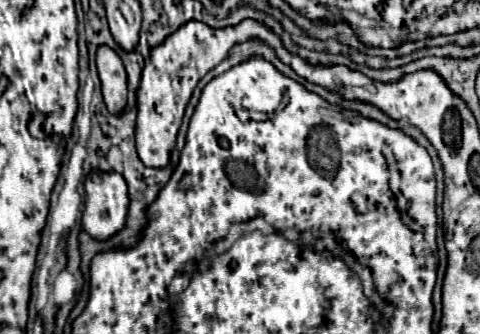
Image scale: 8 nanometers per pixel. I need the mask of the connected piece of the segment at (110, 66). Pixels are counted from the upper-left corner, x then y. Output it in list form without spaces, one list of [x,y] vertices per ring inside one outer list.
[[[109,46],[97,48],[97,72],[109,112],[119,114],[127,102],[127,74],[121,58]]]

